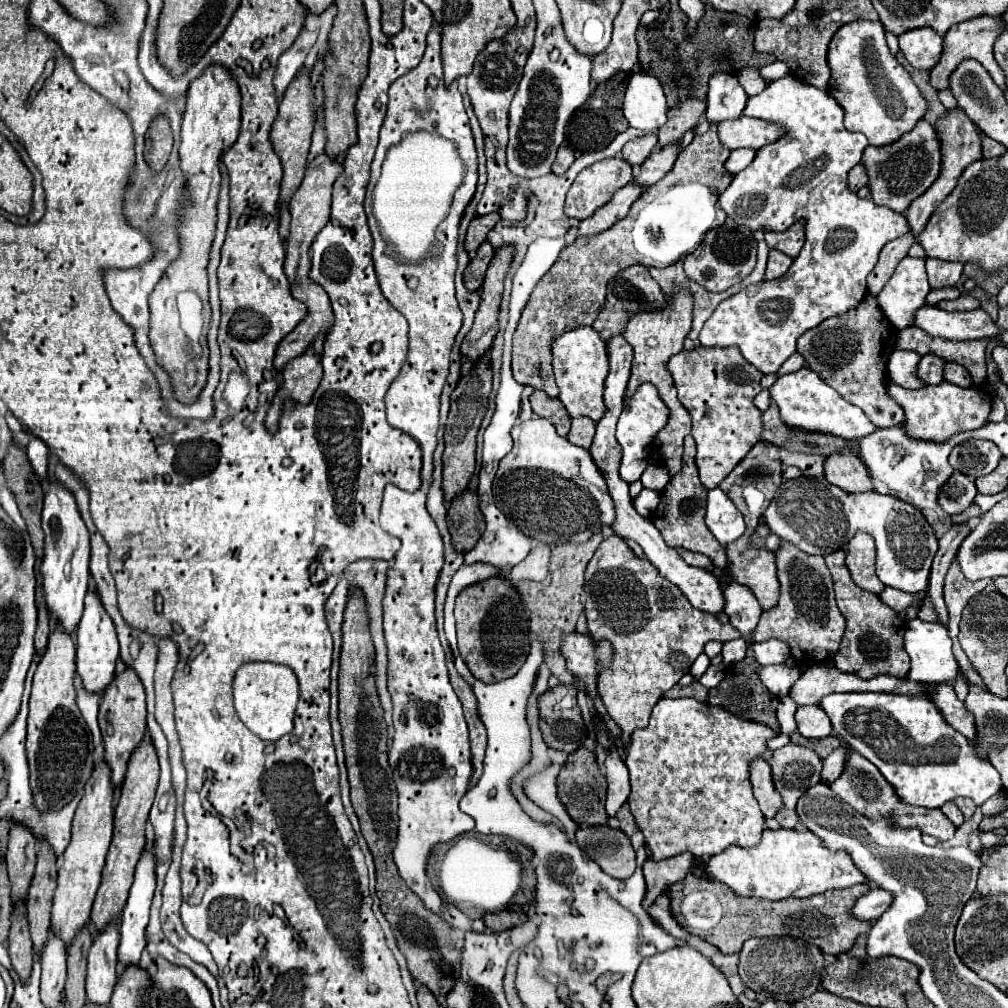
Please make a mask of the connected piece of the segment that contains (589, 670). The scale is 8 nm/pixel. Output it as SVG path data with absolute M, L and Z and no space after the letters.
M570 633L562 643L562 653L568 669L588 687L590 697L596 699L598 667L610 665L610 641L600 641L598 645L590 635Z

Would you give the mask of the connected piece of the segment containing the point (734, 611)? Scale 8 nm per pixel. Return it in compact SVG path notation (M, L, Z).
M730 583L726 587L726 607L724 613L730 617L730 623L740 631L742 639L752 645L754 643L754 627L762 615L758 601L754 599L750 589L740 587L738 583Z

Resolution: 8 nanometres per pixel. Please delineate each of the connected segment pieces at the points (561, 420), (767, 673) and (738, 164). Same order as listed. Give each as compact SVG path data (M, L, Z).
M534 391L530 395L530 403L532 403L532 411L538 417L544 417L544 419L552 421L552 425L558 431L558 435L562 435L562 437L568 435L568 431L570 431L570 417L566 415L566 409L562 407L562 403L558 399L552 399L546 393L542 393L542 391Z
M770 665L770 667L758 667L760 681L778 697L786 697L788 689L798 679L798 669L790 669L786 665Z
M752 149L732 151L732 153L730 153L730 159L726 161L726 169L736 175L736 173L740 173L742 169L746 169L746 167L754 161L754 157L756 157L756 151L752 151Z

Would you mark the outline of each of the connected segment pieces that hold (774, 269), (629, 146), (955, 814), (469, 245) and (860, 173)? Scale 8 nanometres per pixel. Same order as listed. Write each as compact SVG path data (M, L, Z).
M770 251L768 257L768 267L766 267L766 279L776 279L780 275L784 275L788 271L788 267L792 265L792 259L780 251Z
M654 133L652 135L644 135L644 137L636 137L636 139L626 143L626 147L622 149L622 157L630 165L640 165L652 153L656 143L658 143L658 139L656 139Z
M950 801L950 803L946 803L946 805L942 807L942 813L944 813L944 815L946 815L946 817L956 825L956 827L958 827L958 825L962 825L962 821L964 821L964 819L962 819L962 813L958 811L958 807L954 807L954 803L952 803L952 801Z
M490 213L490 215L484 215L484 217L474 217L470 227L468 227L468 235L466 235L466 241L464 241L464 249L468 253L474 253L484 241L486 241L486 235L488 231L500 221L500 215L498 213Z
M856 165L856 167L850 171L850 175L848 175L848 185L850 185L852 191L858 191L860 187L864 187L864 183L866 183L864 169L862 169L860 165Z

